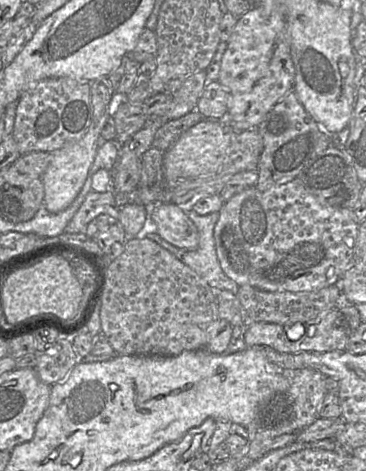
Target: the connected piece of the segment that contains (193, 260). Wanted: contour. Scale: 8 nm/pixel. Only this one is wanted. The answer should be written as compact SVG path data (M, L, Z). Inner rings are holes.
M190 211L187 212L187 215L195 224L199 233L199 243L194 250L182 253L177 247L163 240L155 232L155 225L150 218L147 219L144 227L135 238L148 238L156 242L195 271L213 290L227 290L237 295L239 285L223 272L215 250L214 228L219 219L219 212L199 215Z

